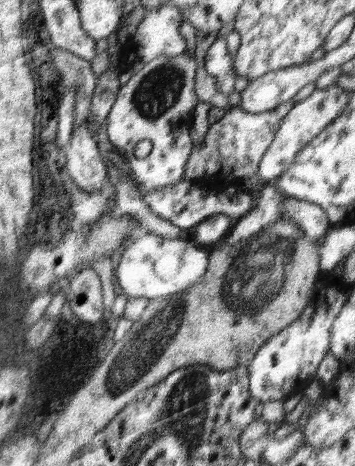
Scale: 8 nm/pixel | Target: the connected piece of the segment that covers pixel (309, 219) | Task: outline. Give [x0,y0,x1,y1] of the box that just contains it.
[282,198,330,244]

